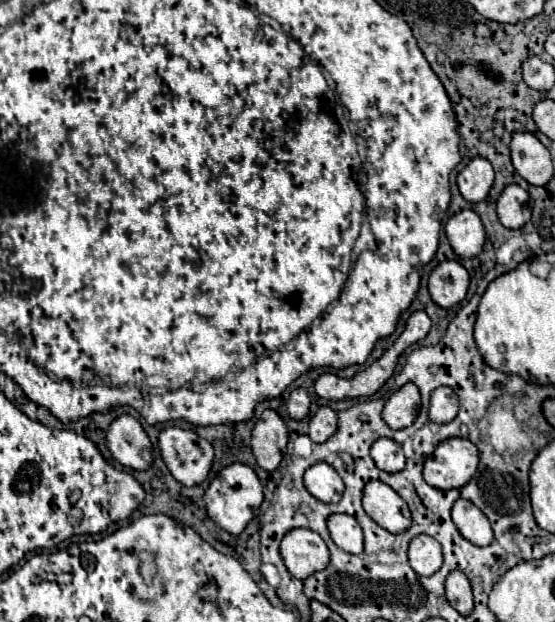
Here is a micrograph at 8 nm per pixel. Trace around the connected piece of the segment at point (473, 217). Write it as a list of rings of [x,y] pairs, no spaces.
[[[468,208],[468,210],[454,214],[446,222],[444,230],[446,230],[446,236],[450,240],[452,250],[460,258],[474,258],[482,252],[486,232],[484,232],[484,226],[474,210]]]

